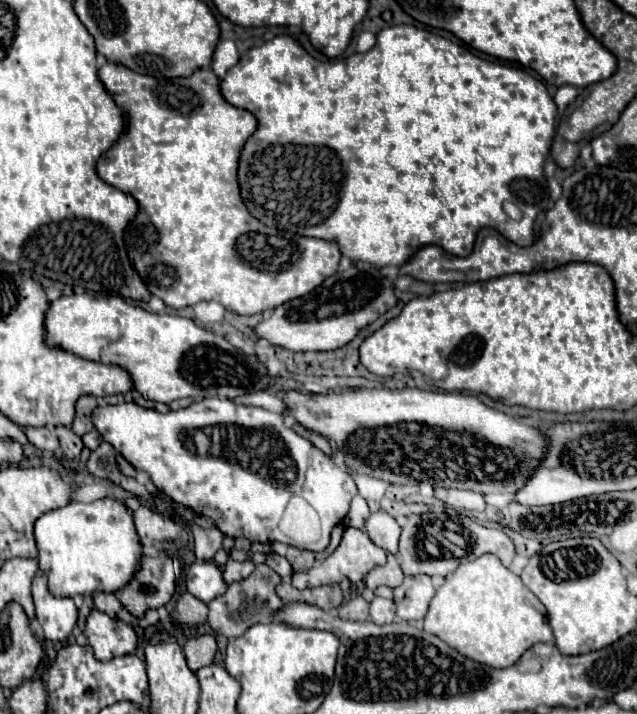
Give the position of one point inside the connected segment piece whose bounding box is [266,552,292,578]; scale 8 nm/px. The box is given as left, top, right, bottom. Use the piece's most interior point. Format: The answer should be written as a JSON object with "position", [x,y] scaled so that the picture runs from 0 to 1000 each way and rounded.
{"position":[438,789]}

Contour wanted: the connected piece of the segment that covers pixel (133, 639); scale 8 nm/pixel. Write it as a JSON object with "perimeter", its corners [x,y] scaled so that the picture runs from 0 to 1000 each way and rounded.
{"perimeter":[[[151,852],[138,863],[132,888],[148,910],[148,922],[157,927],[207,916],[217,908],[217,891],[207,877],[195,877],[188,868],[179,868]]]}

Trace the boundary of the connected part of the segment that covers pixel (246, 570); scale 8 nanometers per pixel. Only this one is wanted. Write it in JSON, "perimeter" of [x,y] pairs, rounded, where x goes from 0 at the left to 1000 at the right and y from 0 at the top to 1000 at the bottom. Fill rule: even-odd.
{"perimeter":[[[358,784],[355,796],[352,796],[352,812],[358,818],[361,815],[377,815],[386,807],[392,807],[399,801],[399,796],[402,796],[399,787],[367,787],[367,784]]]}

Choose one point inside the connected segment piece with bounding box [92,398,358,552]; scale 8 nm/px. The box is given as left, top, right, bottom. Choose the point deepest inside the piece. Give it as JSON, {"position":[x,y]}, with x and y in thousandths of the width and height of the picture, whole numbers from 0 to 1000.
{"position":[383,682]}

